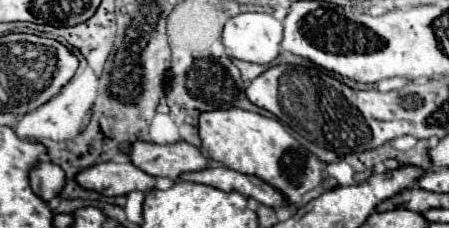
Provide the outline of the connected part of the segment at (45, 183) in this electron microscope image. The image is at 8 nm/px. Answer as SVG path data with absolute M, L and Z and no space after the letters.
M38 161L30 169L30 185L40 199L50 201L64 187L64 171L50 161Z

